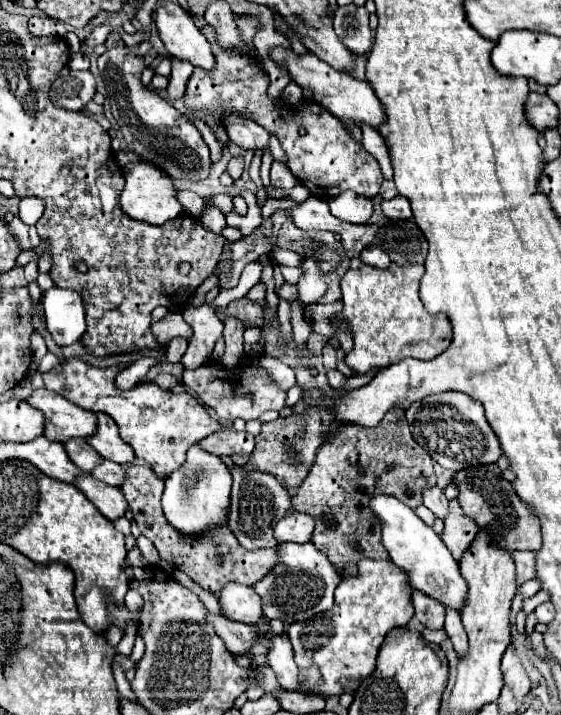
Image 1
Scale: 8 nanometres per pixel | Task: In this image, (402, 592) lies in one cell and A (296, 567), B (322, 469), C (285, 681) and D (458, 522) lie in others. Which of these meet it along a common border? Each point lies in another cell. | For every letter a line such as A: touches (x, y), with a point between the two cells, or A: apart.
A: touches (321, 612)
B: touches (360, 560)
C: touches (294, 652)
D: apart

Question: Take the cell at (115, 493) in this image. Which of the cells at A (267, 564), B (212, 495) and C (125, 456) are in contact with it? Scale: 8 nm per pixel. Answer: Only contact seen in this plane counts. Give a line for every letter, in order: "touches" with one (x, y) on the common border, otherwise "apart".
A: touches (125, 498)
B: apart
C: apart

